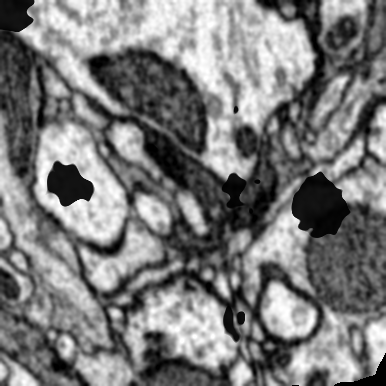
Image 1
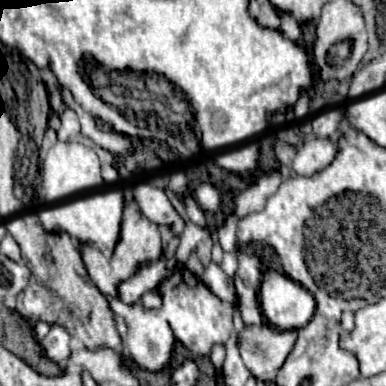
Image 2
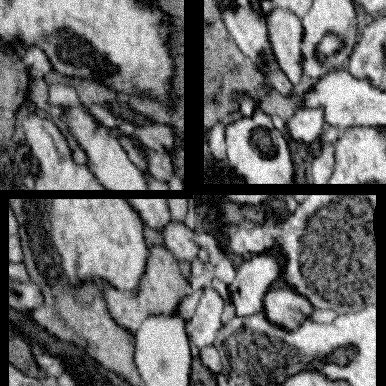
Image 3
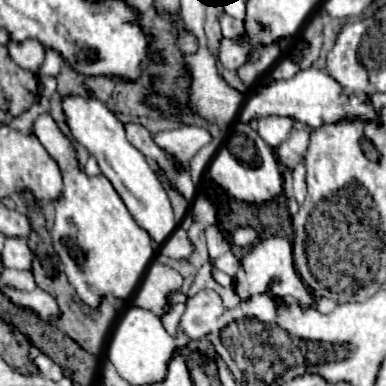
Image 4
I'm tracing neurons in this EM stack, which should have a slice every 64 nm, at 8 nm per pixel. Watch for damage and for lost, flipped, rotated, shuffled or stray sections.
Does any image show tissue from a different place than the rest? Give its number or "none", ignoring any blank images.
none

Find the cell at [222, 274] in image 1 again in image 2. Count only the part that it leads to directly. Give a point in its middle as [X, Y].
[217, 280]

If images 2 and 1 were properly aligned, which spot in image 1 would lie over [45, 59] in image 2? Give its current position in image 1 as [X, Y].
[40, 47]

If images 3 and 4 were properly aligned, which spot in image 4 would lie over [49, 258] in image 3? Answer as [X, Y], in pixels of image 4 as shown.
[55, 261]

